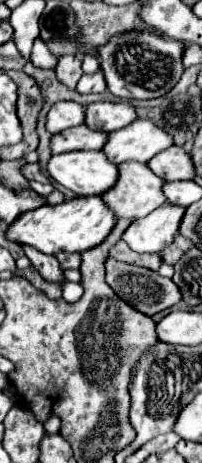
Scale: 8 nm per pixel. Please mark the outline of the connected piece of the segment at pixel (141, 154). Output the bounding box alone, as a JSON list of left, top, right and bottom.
[103,118,173,164]

